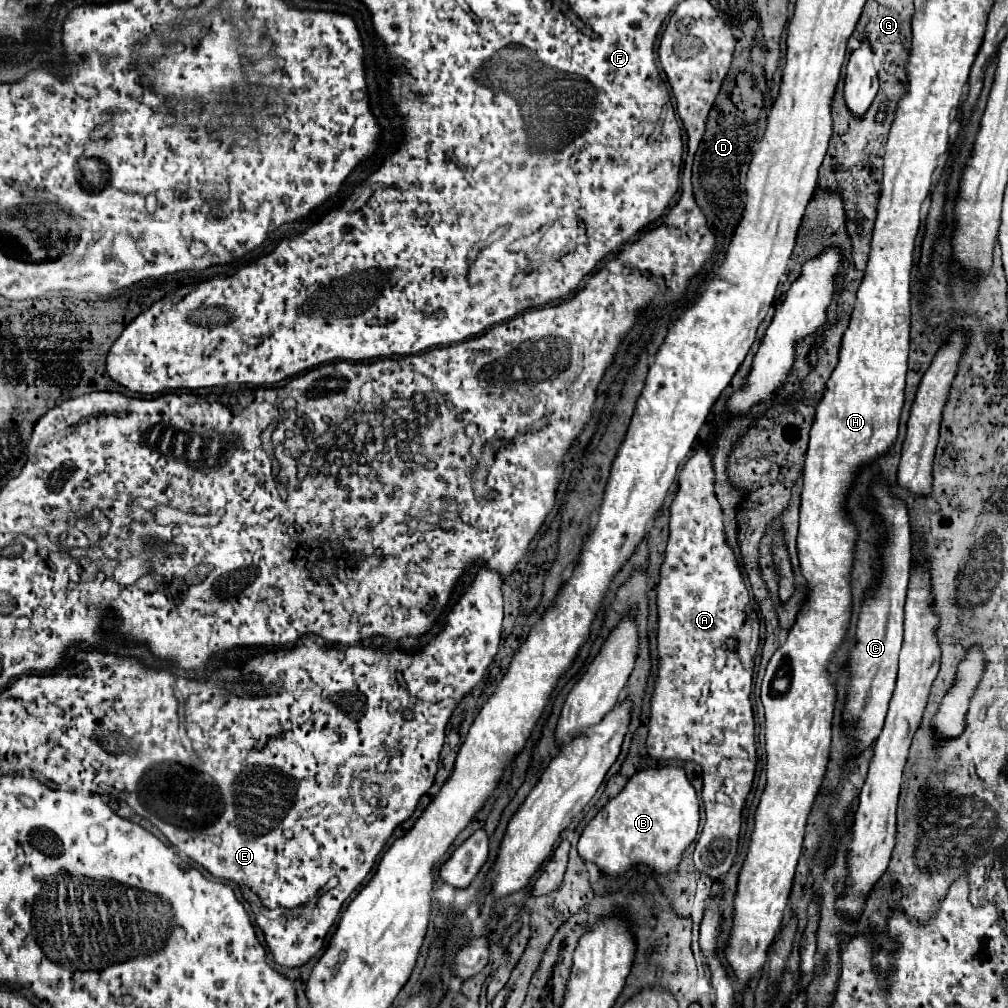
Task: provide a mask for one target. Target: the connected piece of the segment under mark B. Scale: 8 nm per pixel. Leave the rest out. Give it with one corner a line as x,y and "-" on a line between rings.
681,766
649,768
633,774
625,788
611,798
585,826
577,850
609,876
623,874
629,866
641,862
655,868
657,874
673,870
683,850
695,840
699,824
699,798

